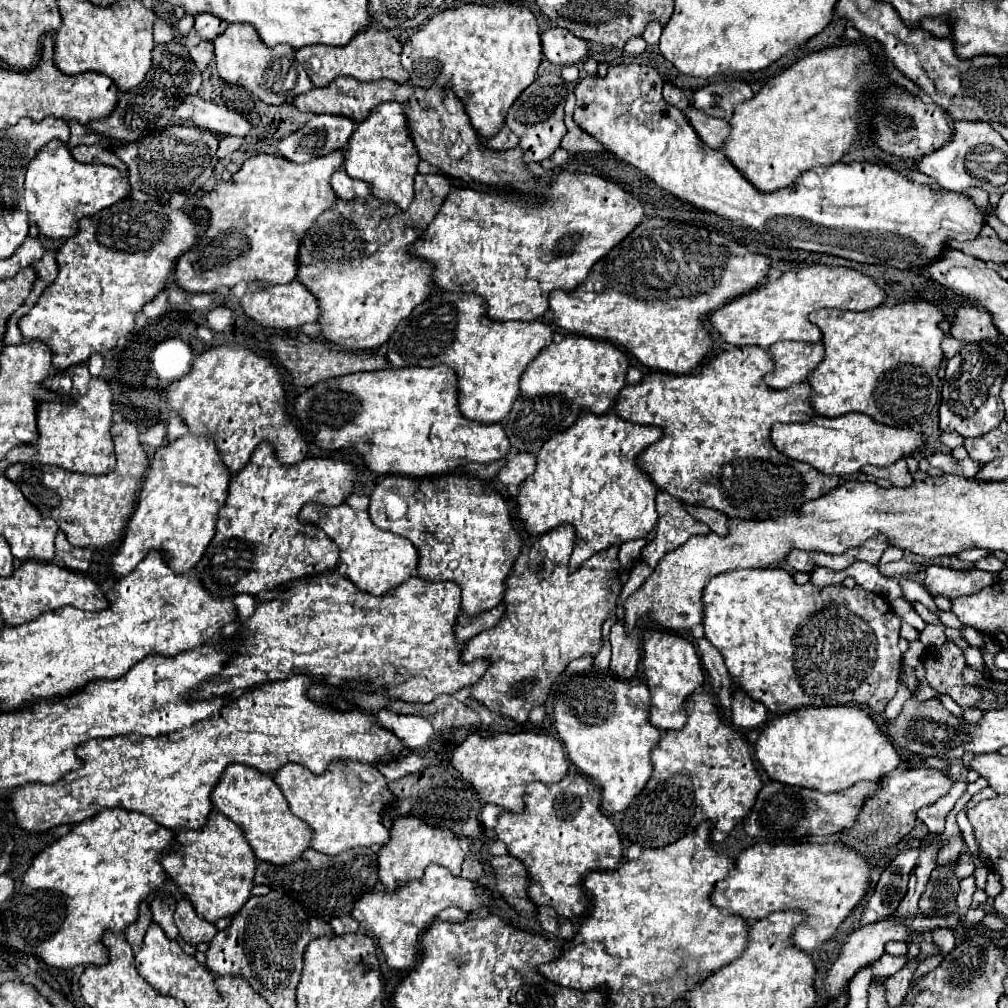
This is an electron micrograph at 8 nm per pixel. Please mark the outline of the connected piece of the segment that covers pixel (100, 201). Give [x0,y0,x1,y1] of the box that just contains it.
[24,139,130,239]

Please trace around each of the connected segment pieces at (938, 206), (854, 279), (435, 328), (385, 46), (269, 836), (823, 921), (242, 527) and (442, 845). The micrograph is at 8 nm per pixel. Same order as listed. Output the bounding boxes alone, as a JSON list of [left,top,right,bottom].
[[574,65,986,271],[710,265,886,349],[388,293,554,423],[296,27,410,87],[212,763,312,865],[710,840,872,953],[194,443,360,595],[378,817,464,893]]

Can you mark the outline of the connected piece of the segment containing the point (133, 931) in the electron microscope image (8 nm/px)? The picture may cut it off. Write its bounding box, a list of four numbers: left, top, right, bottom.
[126,901,152,951]

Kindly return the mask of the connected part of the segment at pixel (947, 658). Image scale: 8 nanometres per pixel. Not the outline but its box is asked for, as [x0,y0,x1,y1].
[924,641,984,711]

